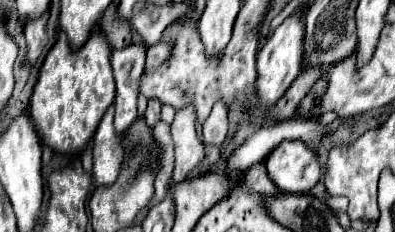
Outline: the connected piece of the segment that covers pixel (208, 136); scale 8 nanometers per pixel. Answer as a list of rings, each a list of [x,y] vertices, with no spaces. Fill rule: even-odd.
[[[217,103],[203,123],[203,143],[205,145],[215,145],[221,147],[225,141],[229,129],[229,119],[227,119],[227,107],[223,103]]]

